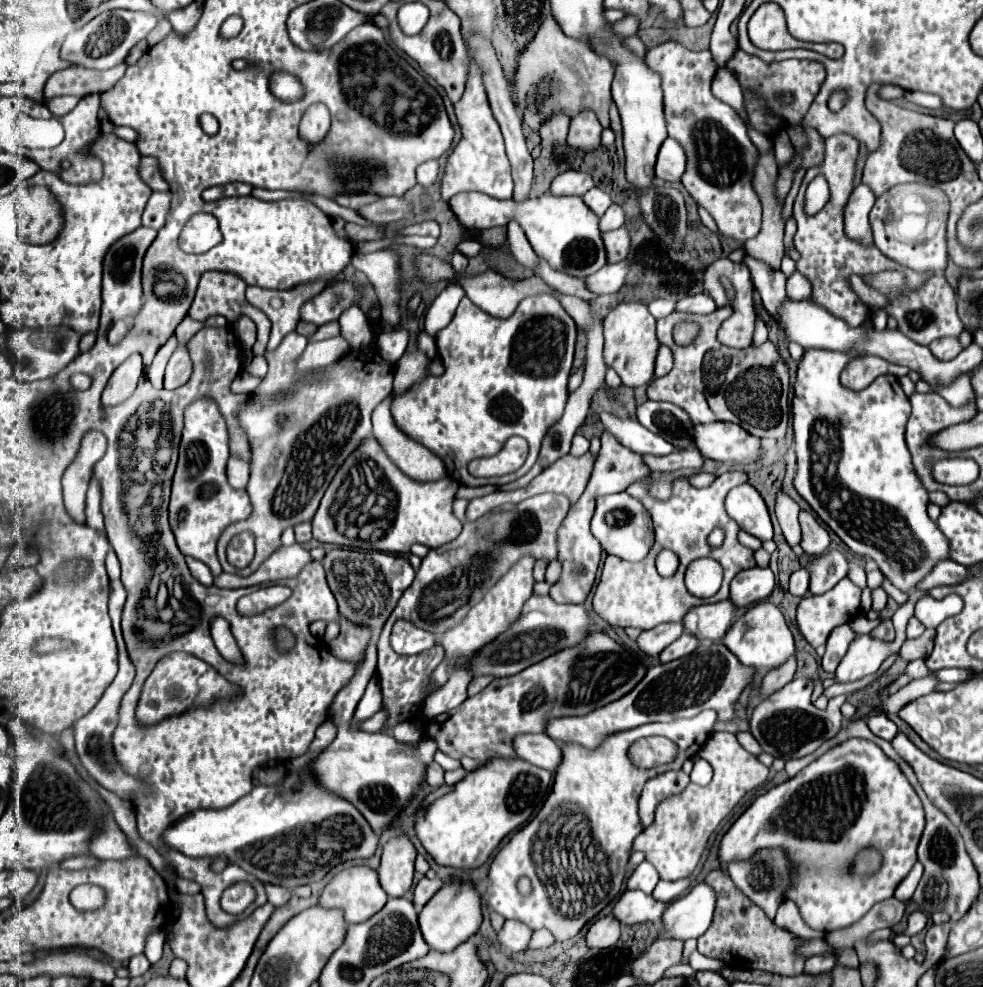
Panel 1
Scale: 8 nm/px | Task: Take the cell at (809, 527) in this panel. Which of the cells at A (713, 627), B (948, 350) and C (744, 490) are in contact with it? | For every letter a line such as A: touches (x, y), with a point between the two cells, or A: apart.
A: apart
B: apart
C: apart

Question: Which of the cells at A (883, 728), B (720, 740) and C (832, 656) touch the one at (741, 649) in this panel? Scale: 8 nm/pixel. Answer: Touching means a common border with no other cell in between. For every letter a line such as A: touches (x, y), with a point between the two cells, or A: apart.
A: apart
B: apart
C: apart

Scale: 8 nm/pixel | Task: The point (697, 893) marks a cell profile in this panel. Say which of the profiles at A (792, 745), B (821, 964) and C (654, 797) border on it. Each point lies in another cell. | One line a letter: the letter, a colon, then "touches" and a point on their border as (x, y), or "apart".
A: apart
B: apart
C: apart

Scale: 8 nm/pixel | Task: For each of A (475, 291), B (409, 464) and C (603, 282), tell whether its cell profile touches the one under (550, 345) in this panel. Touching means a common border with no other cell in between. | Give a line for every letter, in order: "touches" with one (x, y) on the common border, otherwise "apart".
A: touches (513, 311)
B: touches (413, 438)
C: apart

